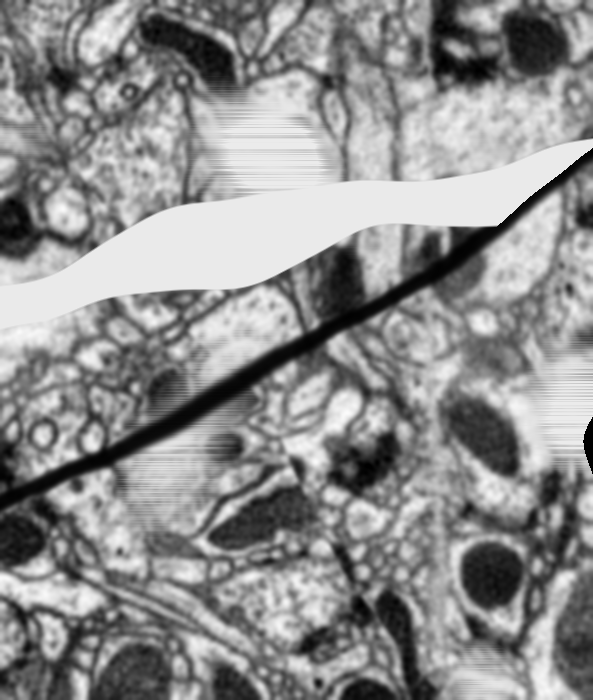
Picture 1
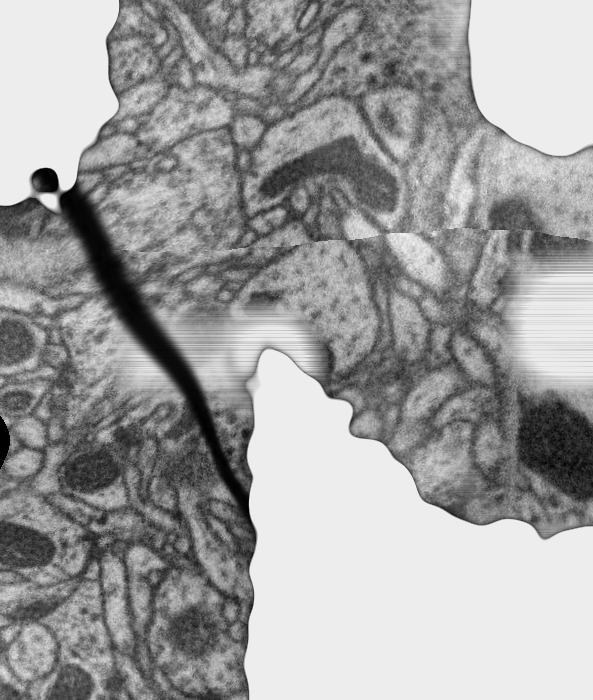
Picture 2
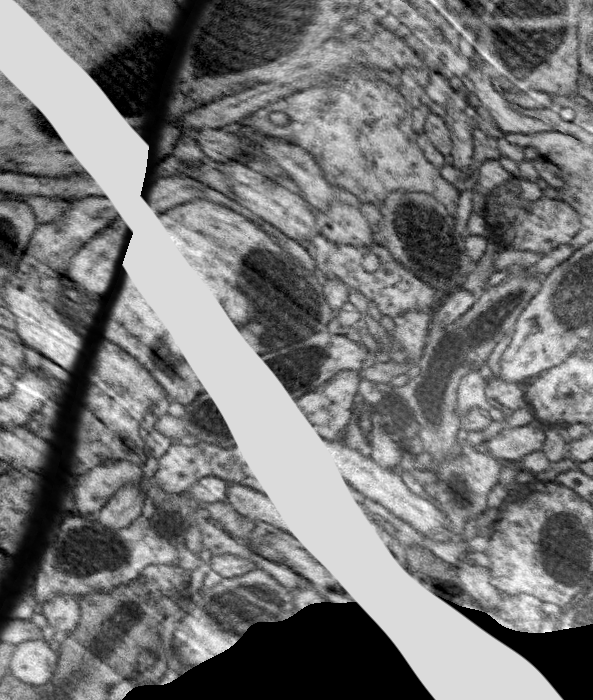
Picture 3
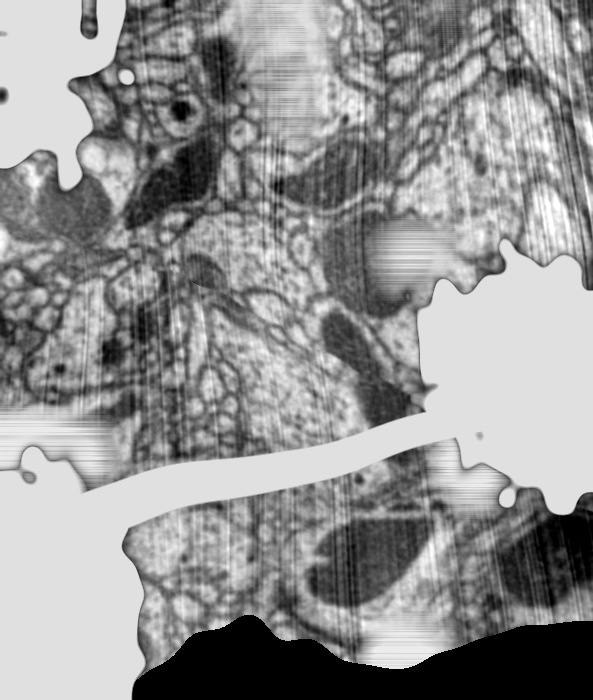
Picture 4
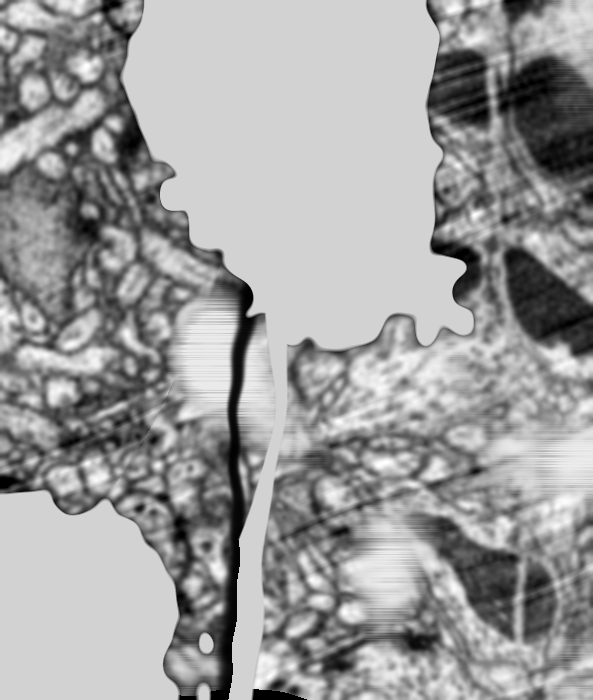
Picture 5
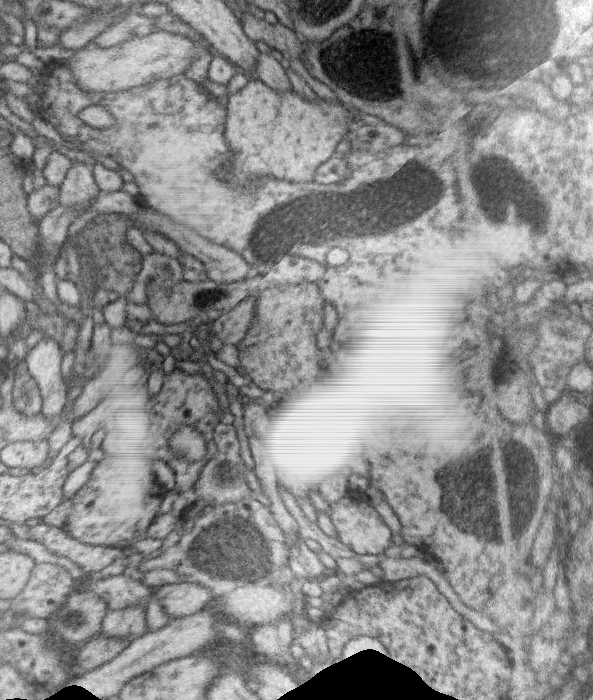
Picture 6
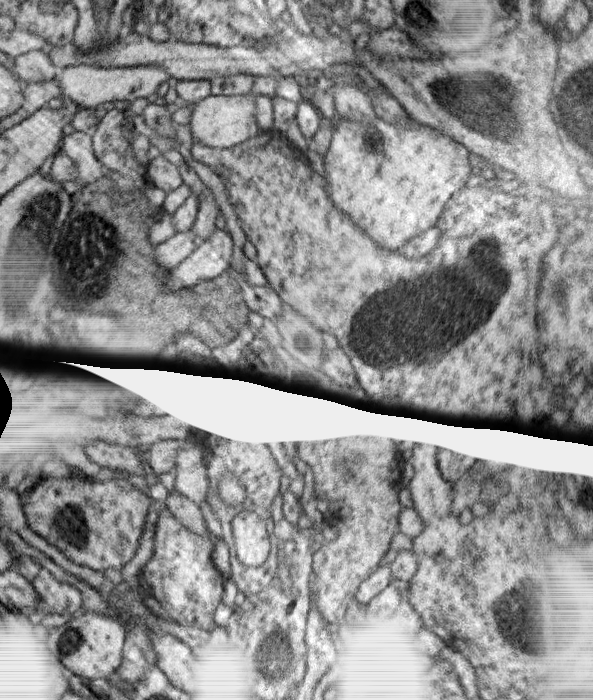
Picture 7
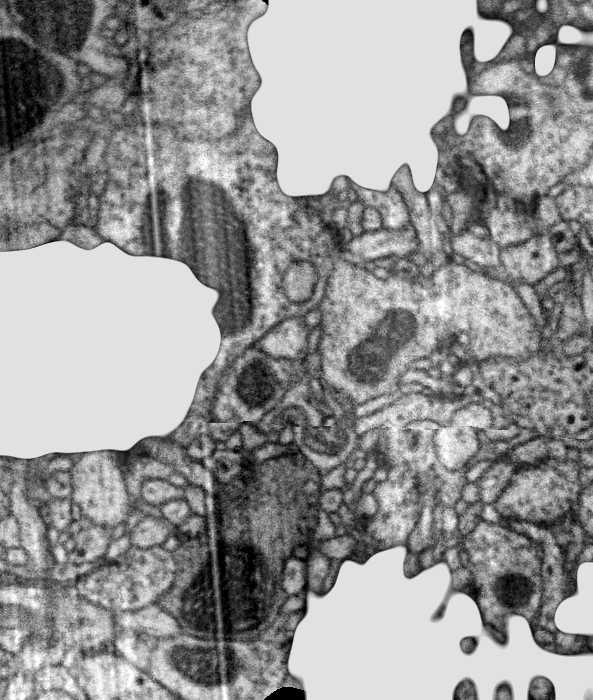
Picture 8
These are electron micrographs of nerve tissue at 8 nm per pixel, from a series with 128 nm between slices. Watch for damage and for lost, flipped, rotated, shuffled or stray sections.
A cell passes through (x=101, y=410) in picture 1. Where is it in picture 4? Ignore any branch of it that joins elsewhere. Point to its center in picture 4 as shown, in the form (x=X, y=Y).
(x=332, y=109)

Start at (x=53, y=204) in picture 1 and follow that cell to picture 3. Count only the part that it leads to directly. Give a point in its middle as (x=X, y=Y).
(x=91, y=492)

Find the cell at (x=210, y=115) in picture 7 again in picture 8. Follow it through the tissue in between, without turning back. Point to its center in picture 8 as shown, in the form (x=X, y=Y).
(x=98, y=486)

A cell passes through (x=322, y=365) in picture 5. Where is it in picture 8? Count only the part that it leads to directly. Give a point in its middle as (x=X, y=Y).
(x=373, y=327)

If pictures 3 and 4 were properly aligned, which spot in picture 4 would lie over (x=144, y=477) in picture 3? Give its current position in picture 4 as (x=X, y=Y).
(x=446, y=73)

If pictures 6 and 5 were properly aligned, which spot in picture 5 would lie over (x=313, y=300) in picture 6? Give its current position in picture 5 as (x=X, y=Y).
(x=322, y=383)

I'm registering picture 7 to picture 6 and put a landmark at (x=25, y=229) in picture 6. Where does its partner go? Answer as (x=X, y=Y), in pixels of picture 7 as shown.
(x=131, y=294)

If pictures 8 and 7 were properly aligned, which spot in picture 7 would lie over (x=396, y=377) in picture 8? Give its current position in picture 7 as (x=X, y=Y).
(x=299, y=465)

